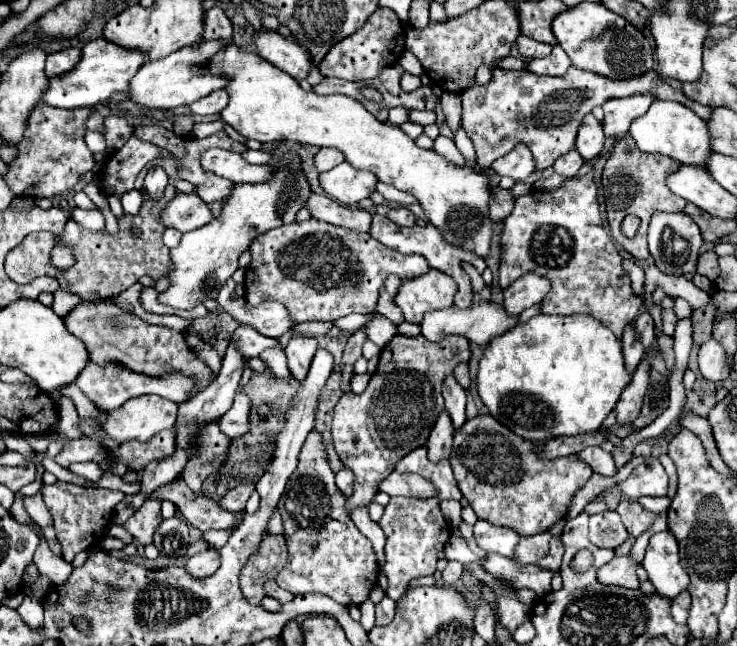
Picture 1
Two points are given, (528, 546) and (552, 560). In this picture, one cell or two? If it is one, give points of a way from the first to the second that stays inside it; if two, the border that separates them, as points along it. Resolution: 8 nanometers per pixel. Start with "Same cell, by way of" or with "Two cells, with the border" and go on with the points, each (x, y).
Two cells, with the border (535, 564), (539, 559), (541, 559), (541, 557), (545, 557), (545, 555), (548, 553), (548, 550), (550, 549), (550, 542), (552, 536)

